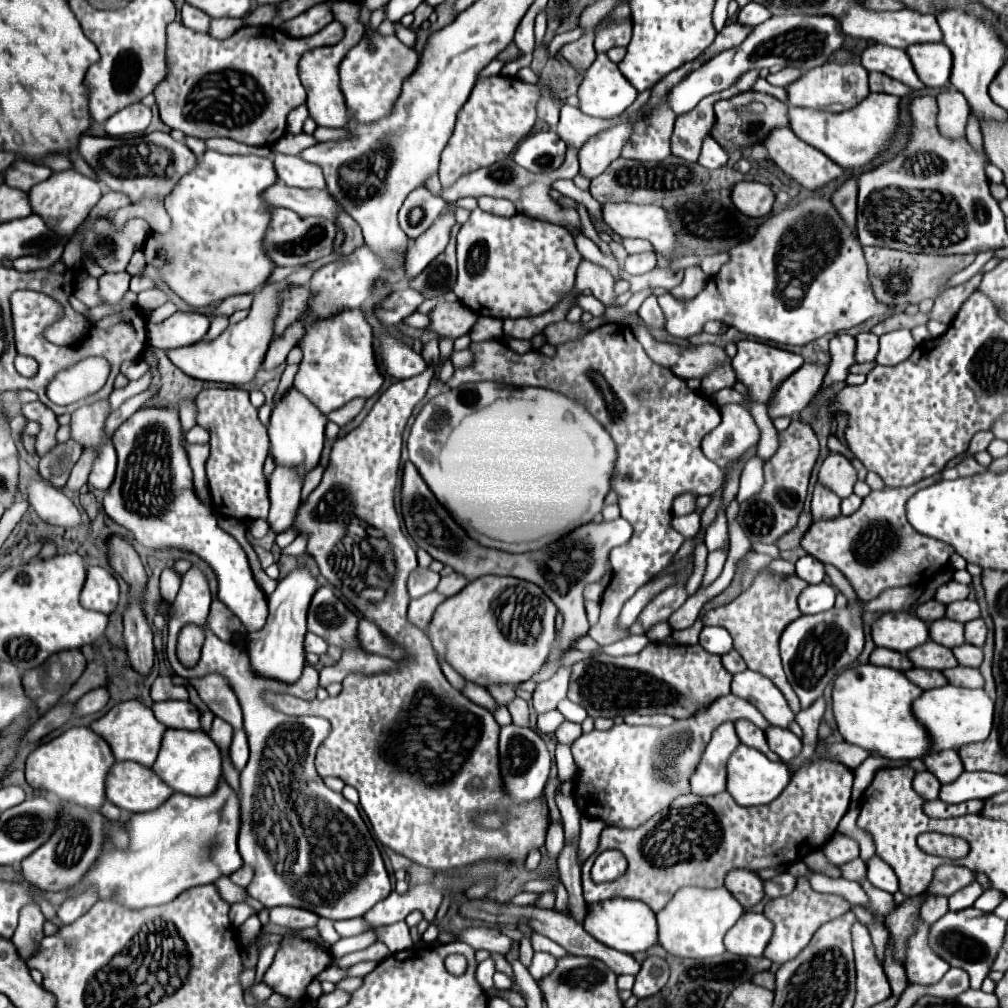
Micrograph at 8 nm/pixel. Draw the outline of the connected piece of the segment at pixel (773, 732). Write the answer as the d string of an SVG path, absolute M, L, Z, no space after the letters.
M770 725L764 733L766 733L770 749L776 755L780 755L780 759L784 763L790 763L790 759L794 759L794 755L798 755L798 751L802 747L802 741L790 729L782 729L782 727Z

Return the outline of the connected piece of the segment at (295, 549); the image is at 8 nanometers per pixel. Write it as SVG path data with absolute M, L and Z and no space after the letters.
M298 535L296 539L290 545L284 548L282 555L292 555L292 557L298 557L306 551L306 537L304 535Z

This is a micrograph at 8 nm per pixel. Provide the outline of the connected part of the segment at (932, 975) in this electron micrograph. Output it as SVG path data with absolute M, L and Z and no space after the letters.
M918 921L916 933L908 941L908 955L906 955L906 975L910 983L920 985L932 985L944 977L944 973L950 969L950 965L934 955L926 943L928 925Z

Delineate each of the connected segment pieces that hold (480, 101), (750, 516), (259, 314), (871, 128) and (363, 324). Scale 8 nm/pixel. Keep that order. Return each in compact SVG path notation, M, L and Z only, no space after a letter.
M506 75L480 77L472 89L472 95L464 103L462 111L458 111L456 129L446 149L442 151L438 169L442 187L454 185L458 177L470 171L490 167L496 161L506 159L534 127L538 99L540 99L538 87L524 83L518 77L506 77Z
M792 419L788 429L778 433L778 449L768 461L764 461L766 483L762 491L754 499L740 503L738 519L750 541L774 543L780 535L784 535L796 525L798 515L802 513L804 507L806 489L808 489L812 467L818 457L818 449L820 447L814 431L800 419Z
M268 283L254 295L250 313L244 321L236 325L228 325L216 339L212 341L198 341L188 347L168 349L168 359L186 375L200 379L200 381L218 381L218 383L230 383L230 385L244 385L248 383L256 371L262 365L262 359L268 351L268 345L274 335L274 321L280 313L282 295L284 295L286 283Z
M870 93L866 99L862 99L862 103L858 103L858 107L852 107L852 111L842 111L842 113L790 107L788 109L790 129L796 133L798 139L820 149L840 167L862 169L874 157L878 157L880 151L888 147L898 123L898 103L900 99L894 95Z
M360 309L354 311L344 311L338 313L336 317L330 317L326 321L318 321L316 325L310 325L306 329L306 337L300 343L302 351L304 351L304 359L300 363L300 371L294 379L296 389L306 395L324 415L328 415L330 411L340 409L342 405L346 405L348 401L352 401L354 397L372 397L384 383L382 373L378 371L376 365L376 355L374 355L374 333L372 327L368 325L364 313Z

